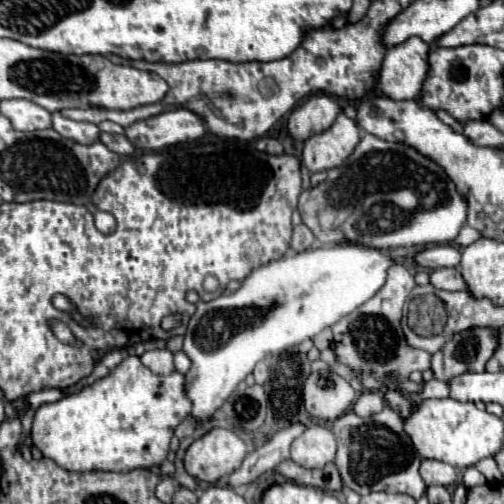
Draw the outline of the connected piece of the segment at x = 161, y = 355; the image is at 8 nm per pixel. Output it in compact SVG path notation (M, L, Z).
M160 348L160 350L148 350L140 356L142 364L148 366L154 374L160 374L160 376L166 376L166 374L172 374L174 372L174 356L166 350L166 348Z

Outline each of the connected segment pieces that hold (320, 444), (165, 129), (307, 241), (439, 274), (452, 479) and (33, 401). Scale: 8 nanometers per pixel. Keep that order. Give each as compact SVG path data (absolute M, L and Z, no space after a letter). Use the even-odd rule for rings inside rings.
M308 426L302 436L292 442L290 460L304 468L322 468L336 456L336 438L324 426Z
M186 108L168 110L126 128L126 136L138 150L162 150L166 146L200 140L204 134L206 126L202 118Z
M300 224L300 226L296 226L296 228L294 228L292 242L290 242L290 248L292 248L294 252L310 250L314 244L316 244L316 242L314 242L314 234L312 234L304 224Z
M438 268L430 272L430 284L440 290L466 290L466 284L456 268Z
M422 460L420 476L426 482L426 486L452 486L458 480L458 472L454 466L440 462L440 460Z
M40 390L40 392L34 392L34 394L28 396L24 410L28 410L28 408L38 408L38 406L42 406L42 404L56 402L56 400L60 400L60 398L64 398L64 392L62 392L62 390Z

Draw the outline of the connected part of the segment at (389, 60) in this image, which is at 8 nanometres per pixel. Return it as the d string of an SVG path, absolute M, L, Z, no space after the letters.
M410 38L386 50L378 74L376 90L392 100L414 100L420 96L422 82L428 76L430 44Z

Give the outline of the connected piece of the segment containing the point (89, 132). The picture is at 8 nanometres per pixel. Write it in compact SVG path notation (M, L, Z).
M58 112L52 114L52 128L58 134L62 134L64 138L70 138L78 144L94 144L94 142L98 142L98 136L100 136L100 128L96 124L76 122L76 120L64 118Z

